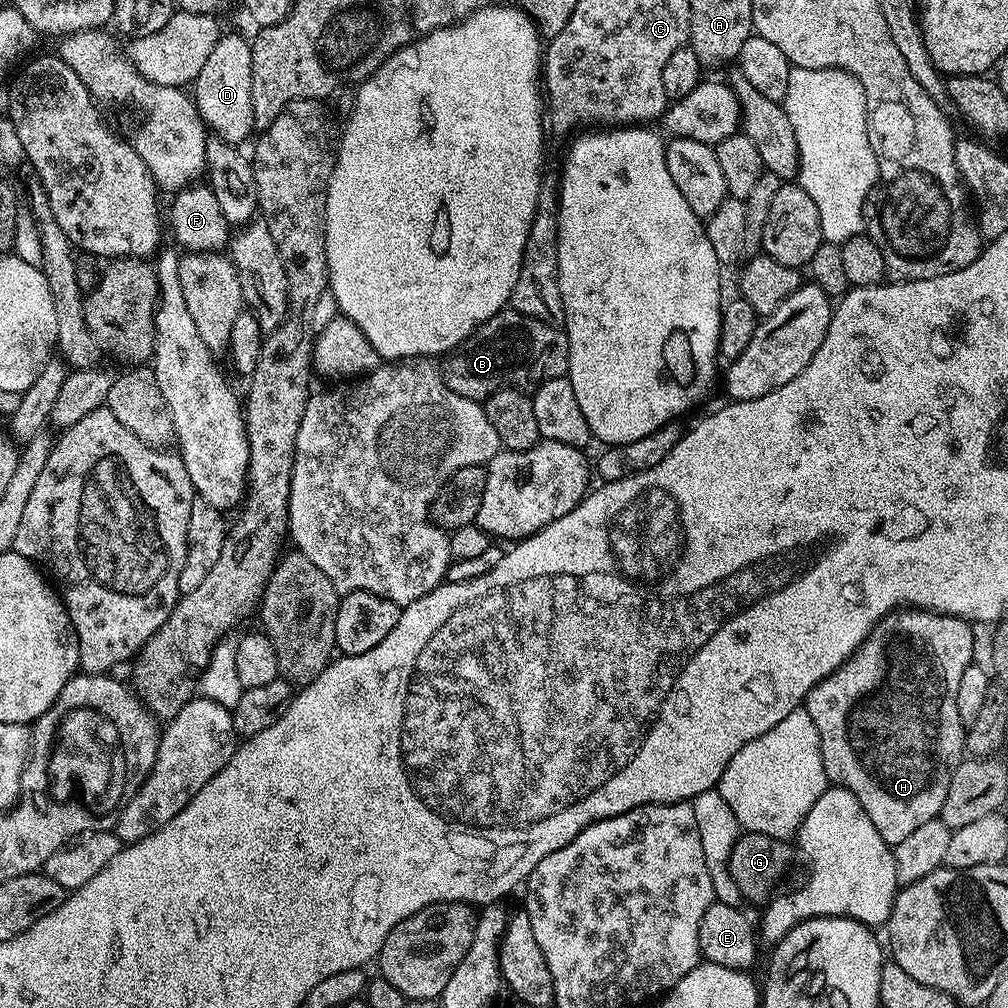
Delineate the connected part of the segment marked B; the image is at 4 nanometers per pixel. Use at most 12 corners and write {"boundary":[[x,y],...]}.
{"boundary":[[505,310],[443,357],[446,386],[483,402],[567,376],[568,336]]}

